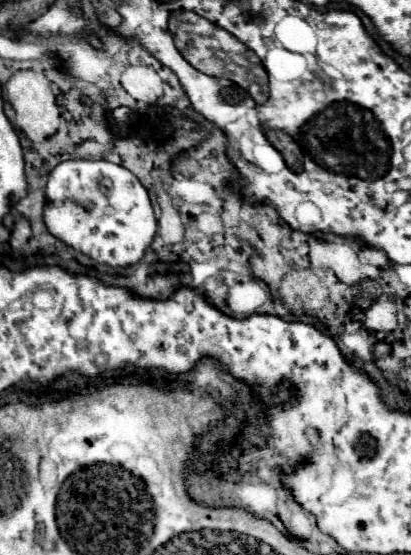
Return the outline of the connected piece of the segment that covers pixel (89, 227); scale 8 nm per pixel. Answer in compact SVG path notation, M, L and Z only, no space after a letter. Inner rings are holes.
M87 159L59 163L49 175L45 195L47 229L73 249L109 267L137 263L155 237L157 219L149 195L139 179L121 165Z

